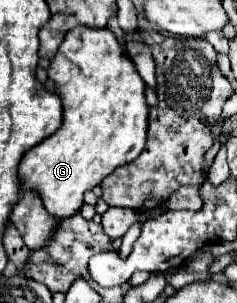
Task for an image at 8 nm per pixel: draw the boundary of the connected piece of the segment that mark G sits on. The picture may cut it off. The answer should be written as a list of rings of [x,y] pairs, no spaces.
[[[74,27],[66,33],[54,55],[48,77],[56,81],[64,105],[62,127],[32,147],[20,163],[22,189],[36,189],[50,215],[64,219],[74,215],[84,193],[94,189],[116,167],[134,161],[148,135],[146,83],[134,71],[134,63],[108,27]]]

